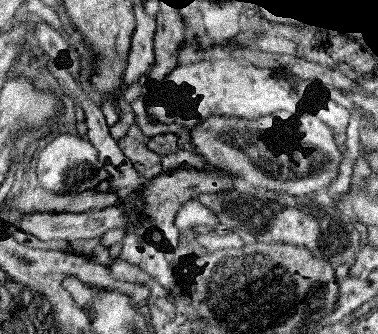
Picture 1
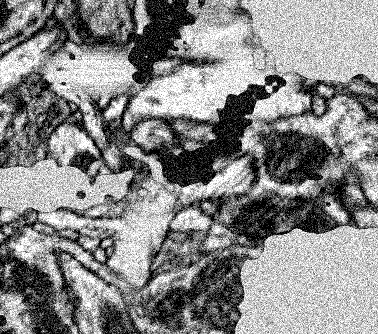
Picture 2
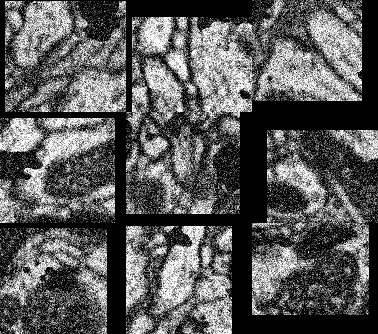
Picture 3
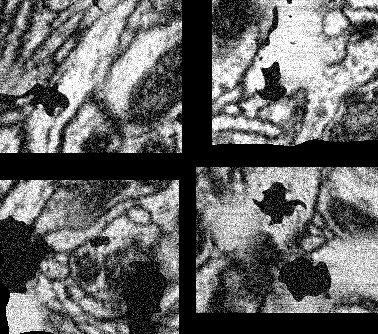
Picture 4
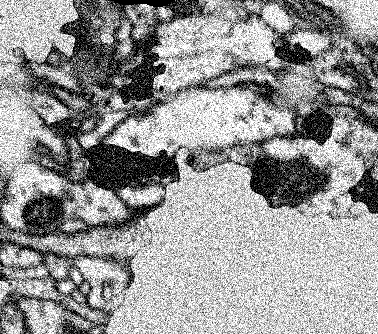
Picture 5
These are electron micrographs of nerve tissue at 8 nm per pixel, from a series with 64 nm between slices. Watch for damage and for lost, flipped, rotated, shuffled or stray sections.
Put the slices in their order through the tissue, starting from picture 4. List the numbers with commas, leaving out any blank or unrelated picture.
4, 3, 1, 2, 5

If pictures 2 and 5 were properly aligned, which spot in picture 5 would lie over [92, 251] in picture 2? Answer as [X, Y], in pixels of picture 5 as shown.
[67, 295]

